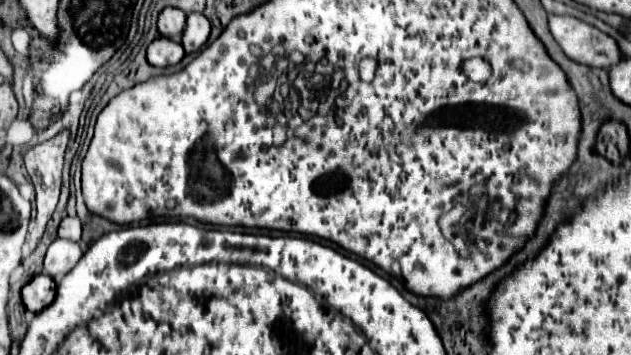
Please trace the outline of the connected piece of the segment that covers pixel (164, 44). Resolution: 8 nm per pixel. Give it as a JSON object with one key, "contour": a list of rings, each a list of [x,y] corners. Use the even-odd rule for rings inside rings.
{"contour":[[[163,36],[153,40],[147,48],[147,60],[151,66],[157,66],[157,68],[175,66],[181,62],[183,56],[185,56],[185,52],[183,52],[183,46],[179,44],[179,40],[167,40]]]}

